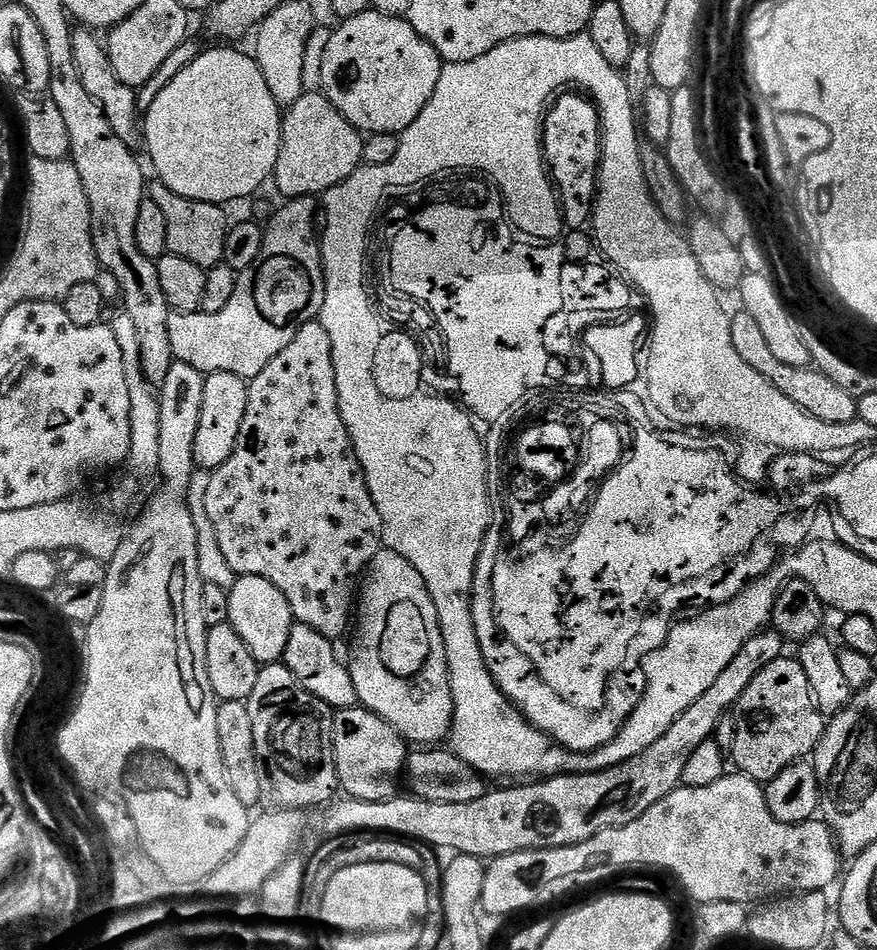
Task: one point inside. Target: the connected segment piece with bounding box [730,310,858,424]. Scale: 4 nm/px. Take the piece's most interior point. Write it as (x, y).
(817, 394)

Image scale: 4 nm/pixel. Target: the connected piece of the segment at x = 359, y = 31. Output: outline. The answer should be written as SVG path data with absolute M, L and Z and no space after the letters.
M369 10L358 14L354 18L343 21L339 25L340 29L335 29L330 38L330 46L326 46L326 55L322 58L322 92L347 120L352 123L355 128L360 129L364 134L399 134L404 132L414 122L414 118L418 118L418 114L422 114L422 110L426 110L426 102L430 102L430 98L434 98L434 90L438 90L438 78L444 69L444 61L441 60L438 50L434 50L434 46L430 46L430 42L426 42L426 38L422 38L422 34L418 34L418 30L414 30L414 26L409 20L402 16L387 16L375 10Z

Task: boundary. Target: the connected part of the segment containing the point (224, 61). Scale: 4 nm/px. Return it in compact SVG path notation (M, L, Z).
M216 46L220 48L212 48L201 51L198 58L194 58L194 62L190 62L190 66L186 66L186 70L182 70L182 74L178 74L178 78L174 78L174 82L170 82L170 86L166 86L166 90L162 90L162 94L158 94L158 98L154 98L154 106L150 106L150 110L143 113L142 116L142 144L148 147L148 156L152 159L152 164L156 167L159 183L164 184L174 194L178 194L187 200L197 200L203 204L218 204L228 206L231 200L244 200L247 196L252 196L264 183L273 179L276 171L276 163L278 162L278 154L280 153L280 130L282 127L282 108L276 104L273 94L270 94L270 87L266 84L263 72L260 69L259 62L255 55L239 52L236 46Z

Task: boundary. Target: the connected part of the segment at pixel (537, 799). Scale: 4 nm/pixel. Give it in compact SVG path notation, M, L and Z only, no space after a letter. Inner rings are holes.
M757 632L738 654L734 654L730 666L718 674L714 686L710 686L686 714L680 715L678 722L674 722L654 746L613 768L549 776L539 782L521 783L524 784L521 788L504 788L501 792L490 790L475 802L462 802L459 806L430 802L411 794L397 794L378 802L337 799L323 809L320 828L328 836L340 836L343 832L391 834L436 850L449 848L452 854L476 856L485 862L527 848L561 848L586 842L586 838L594 838L594 834L602 830L634 822L634 818L646 814L650 806L681 787L682 770L694 750L715 737L718 722L739 705L742 694L746 694L746 686L750 686L770 662L785 655L784 647L786 641L779 632Z

